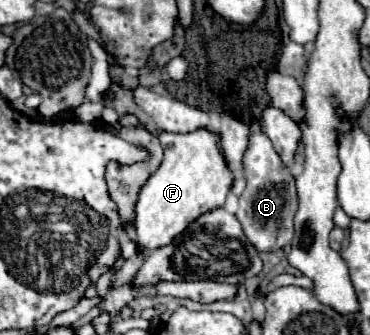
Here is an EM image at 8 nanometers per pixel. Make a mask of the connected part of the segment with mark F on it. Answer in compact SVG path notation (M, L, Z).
M193 130L191 134L159 132L165 158L157 172L141 188L135 206L135 244L141 250L153 250L169 244L177 234L181 234L189 222L197 220L201 214L225 204L229 188L235 180L223 150L219 148L221 136L211 130Z

